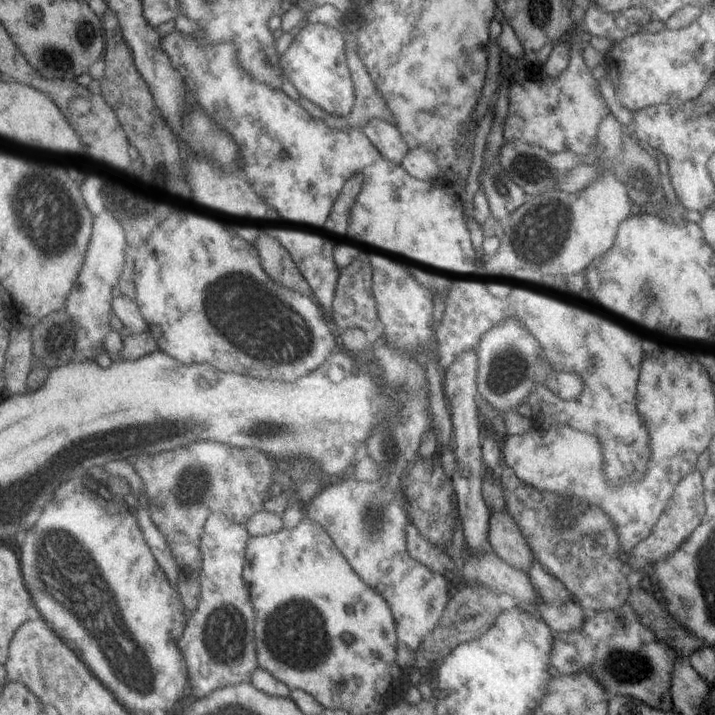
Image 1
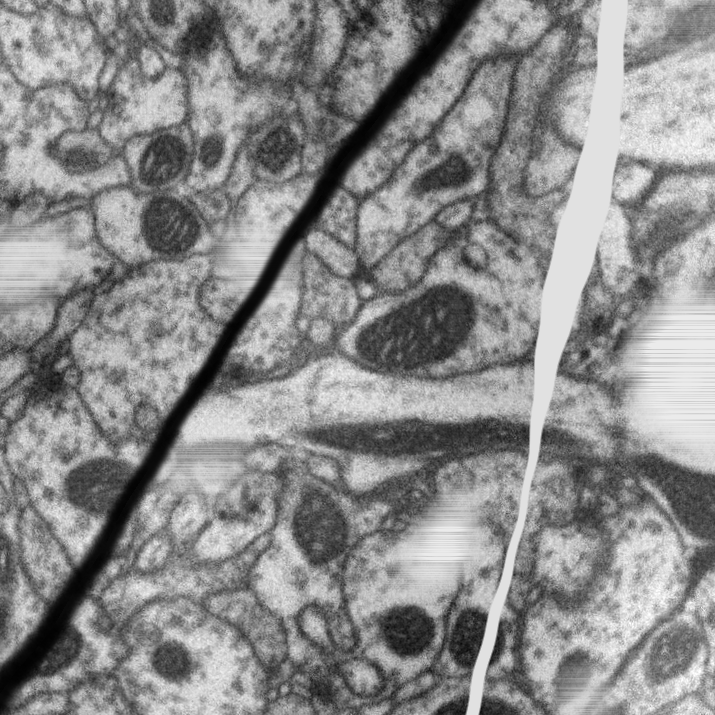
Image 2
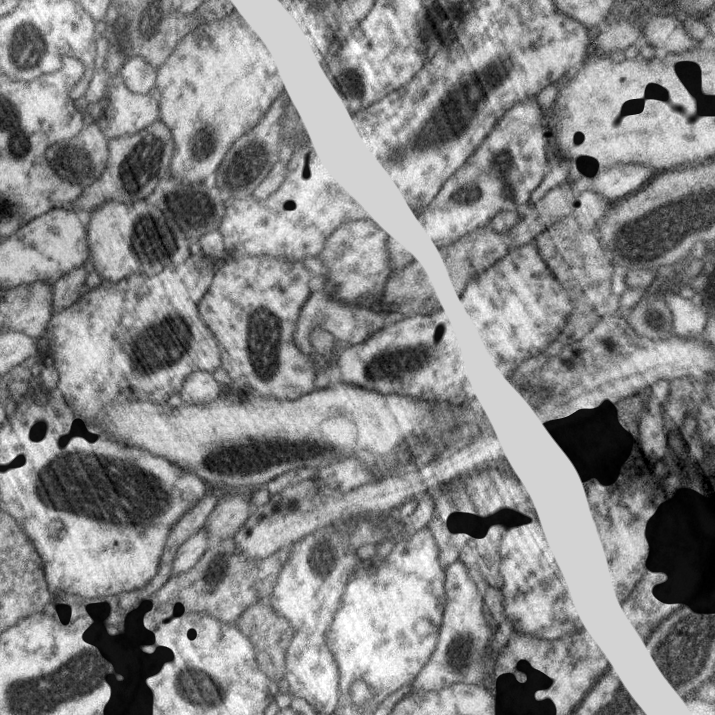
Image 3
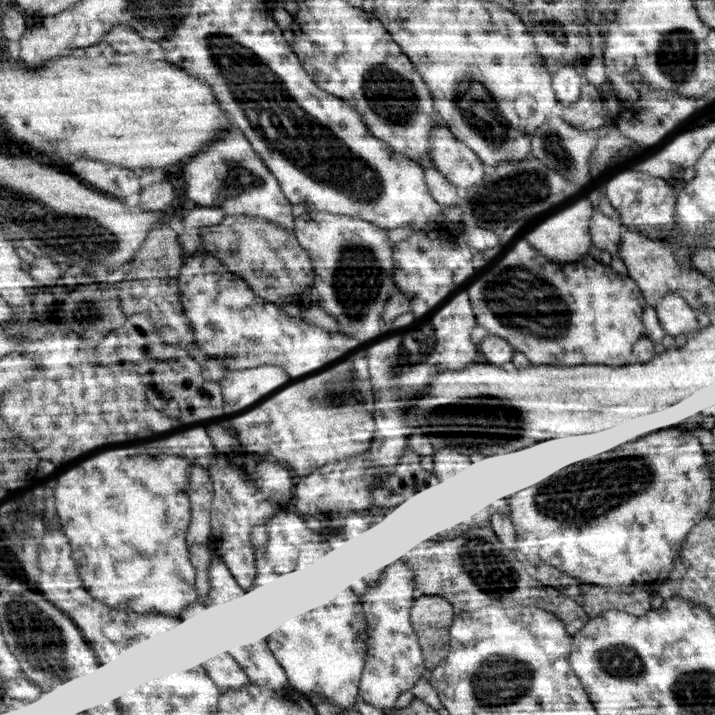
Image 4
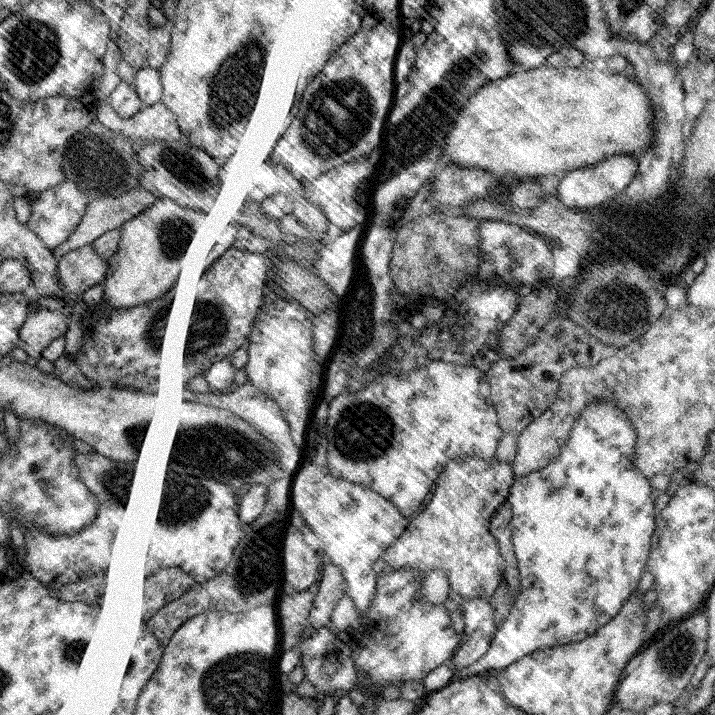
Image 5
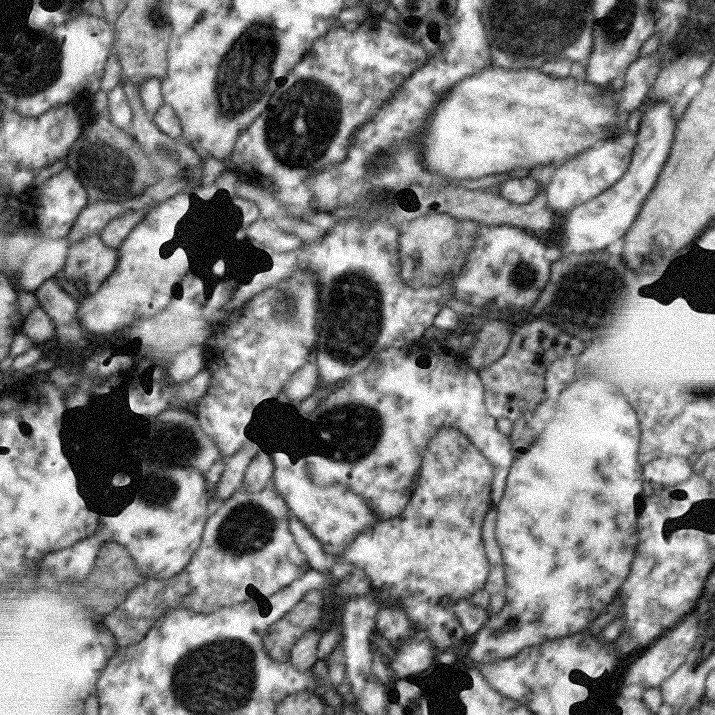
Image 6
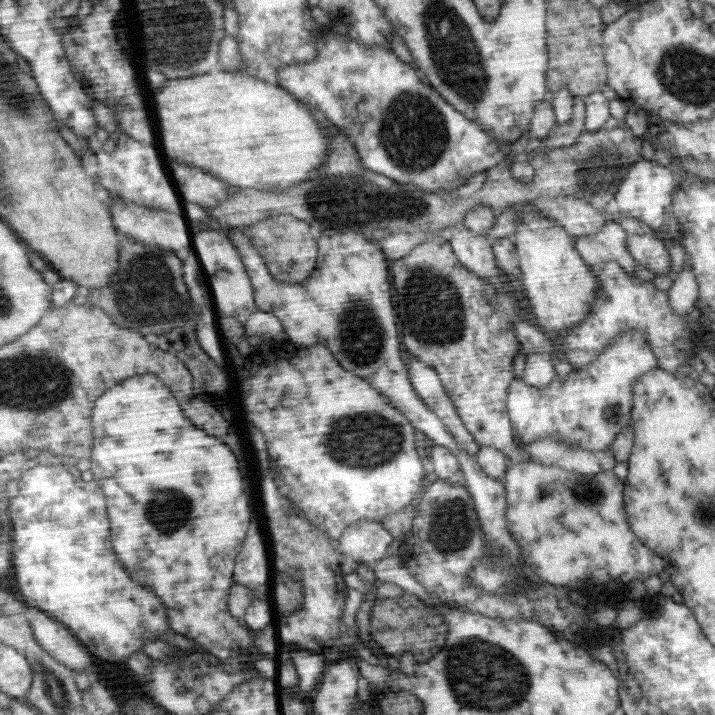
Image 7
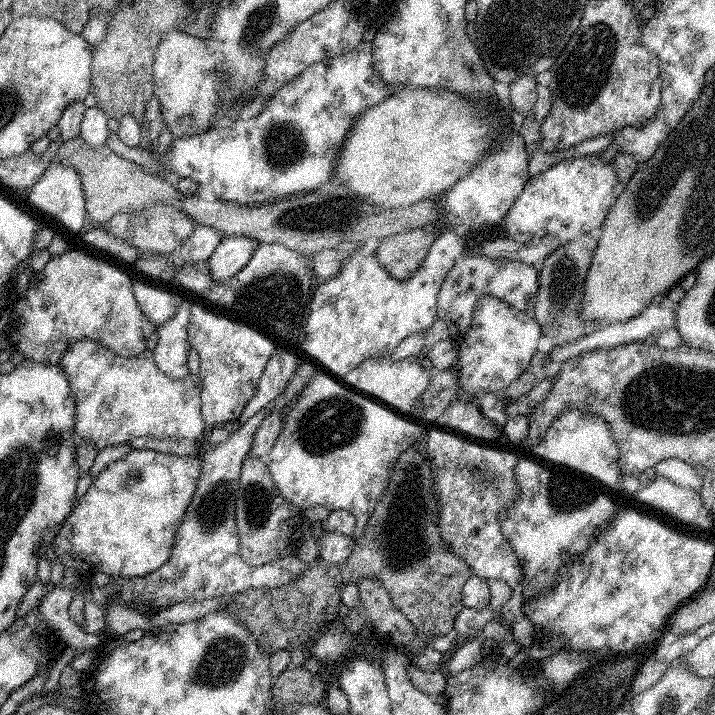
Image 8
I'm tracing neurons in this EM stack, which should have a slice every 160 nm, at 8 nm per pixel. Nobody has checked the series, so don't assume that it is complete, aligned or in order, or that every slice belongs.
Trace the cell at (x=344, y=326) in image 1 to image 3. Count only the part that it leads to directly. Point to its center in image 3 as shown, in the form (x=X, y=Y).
(x=351, y=325)

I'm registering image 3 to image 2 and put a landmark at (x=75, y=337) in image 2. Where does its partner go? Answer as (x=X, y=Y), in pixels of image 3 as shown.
(x=58, y=337)

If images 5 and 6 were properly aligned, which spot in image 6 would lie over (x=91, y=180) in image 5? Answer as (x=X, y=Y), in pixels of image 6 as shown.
(x=92, y=182)

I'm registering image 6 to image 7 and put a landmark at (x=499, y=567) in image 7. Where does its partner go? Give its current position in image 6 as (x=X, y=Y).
(x=205, y=565)

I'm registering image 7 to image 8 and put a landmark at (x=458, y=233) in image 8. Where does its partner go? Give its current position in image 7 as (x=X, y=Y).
(x=242, y=226)

